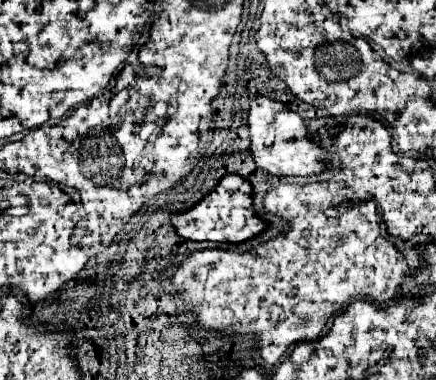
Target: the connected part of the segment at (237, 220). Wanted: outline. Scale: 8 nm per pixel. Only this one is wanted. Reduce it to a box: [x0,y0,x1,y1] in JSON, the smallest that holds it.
[172,175,264,243]

